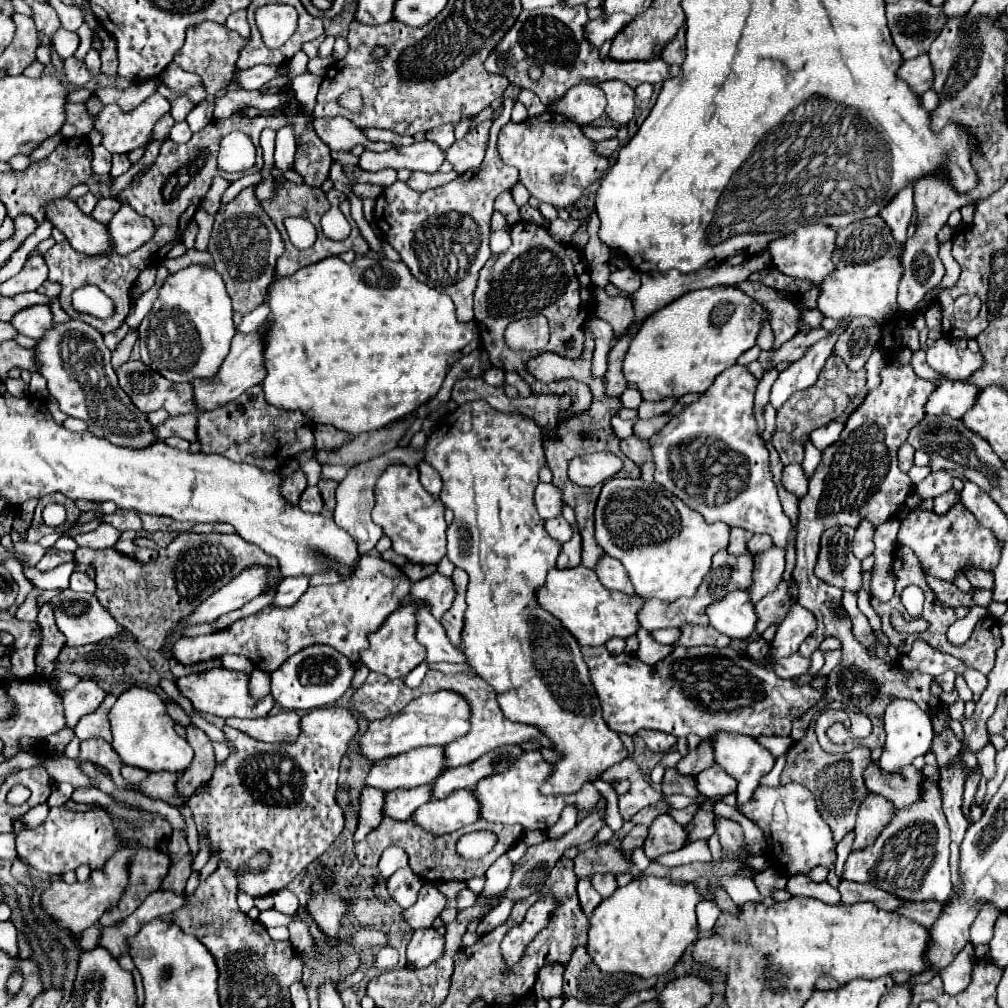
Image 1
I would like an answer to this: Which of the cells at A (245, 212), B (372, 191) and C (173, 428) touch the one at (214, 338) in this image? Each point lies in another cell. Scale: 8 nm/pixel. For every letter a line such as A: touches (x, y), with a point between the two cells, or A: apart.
A: touches (225, 287)
B: apart
C: apart

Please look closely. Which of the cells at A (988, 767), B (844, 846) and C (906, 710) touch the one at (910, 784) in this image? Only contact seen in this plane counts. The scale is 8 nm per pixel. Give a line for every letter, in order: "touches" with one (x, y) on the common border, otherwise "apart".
A: apart
B: apart
C: touches (895, 770)

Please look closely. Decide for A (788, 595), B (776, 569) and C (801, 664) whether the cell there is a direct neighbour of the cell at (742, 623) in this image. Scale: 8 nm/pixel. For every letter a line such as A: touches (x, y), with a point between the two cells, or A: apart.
A: touches (757, 616)
B: touches (750, 598)
C: apart

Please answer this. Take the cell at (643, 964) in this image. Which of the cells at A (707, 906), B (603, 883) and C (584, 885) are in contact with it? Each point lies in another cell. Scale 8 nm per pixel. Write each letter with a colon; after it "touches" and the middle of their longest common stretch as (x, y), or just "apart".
A: touches (696, 915)
B: touches (610, 895)
C: touches (595, 908)

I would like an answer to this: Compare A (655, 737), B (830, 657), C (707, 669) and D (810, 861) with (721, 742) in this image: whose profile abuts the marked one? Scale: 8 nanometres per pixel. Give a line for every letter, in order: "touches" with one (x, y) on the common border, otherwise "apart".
A: apart
B: apart
C: touches (733, 732)
D: touches (750, 797)

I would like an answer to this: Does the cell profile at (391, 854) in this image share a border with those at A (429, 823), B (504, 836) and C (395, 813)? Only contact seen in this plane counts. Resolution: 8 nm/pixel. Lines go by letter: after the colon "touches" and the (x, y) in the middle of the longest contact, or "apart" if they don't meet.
A: apart
B: touches (396, 846)
C: apart

